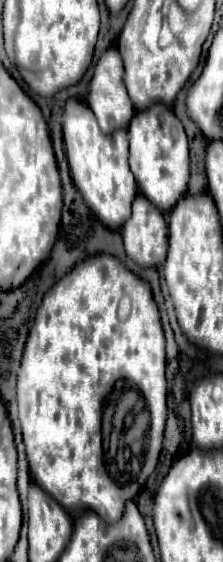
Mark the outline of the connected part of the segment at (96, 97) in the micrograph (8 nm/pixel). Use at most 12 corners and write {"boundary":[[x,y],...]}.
{"boundary":[[108,48],[86,100],[104,134],[128,128],[134,106],[122,58]]}

